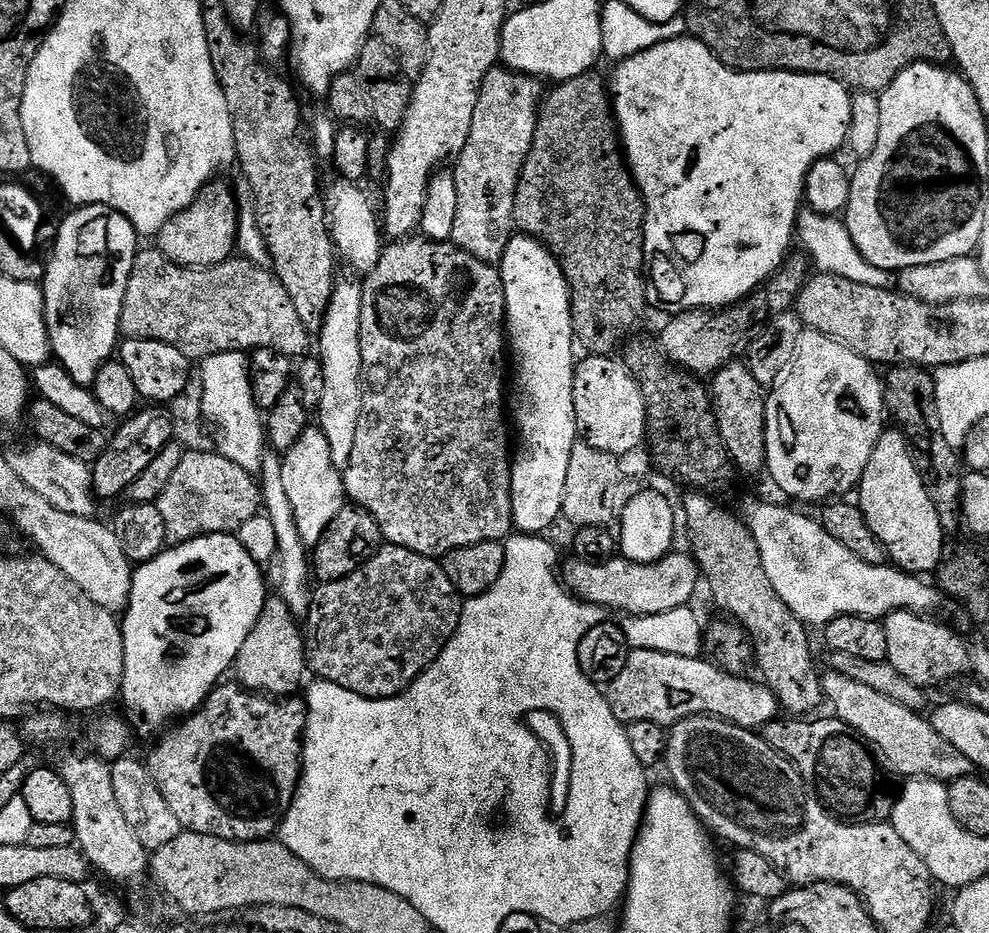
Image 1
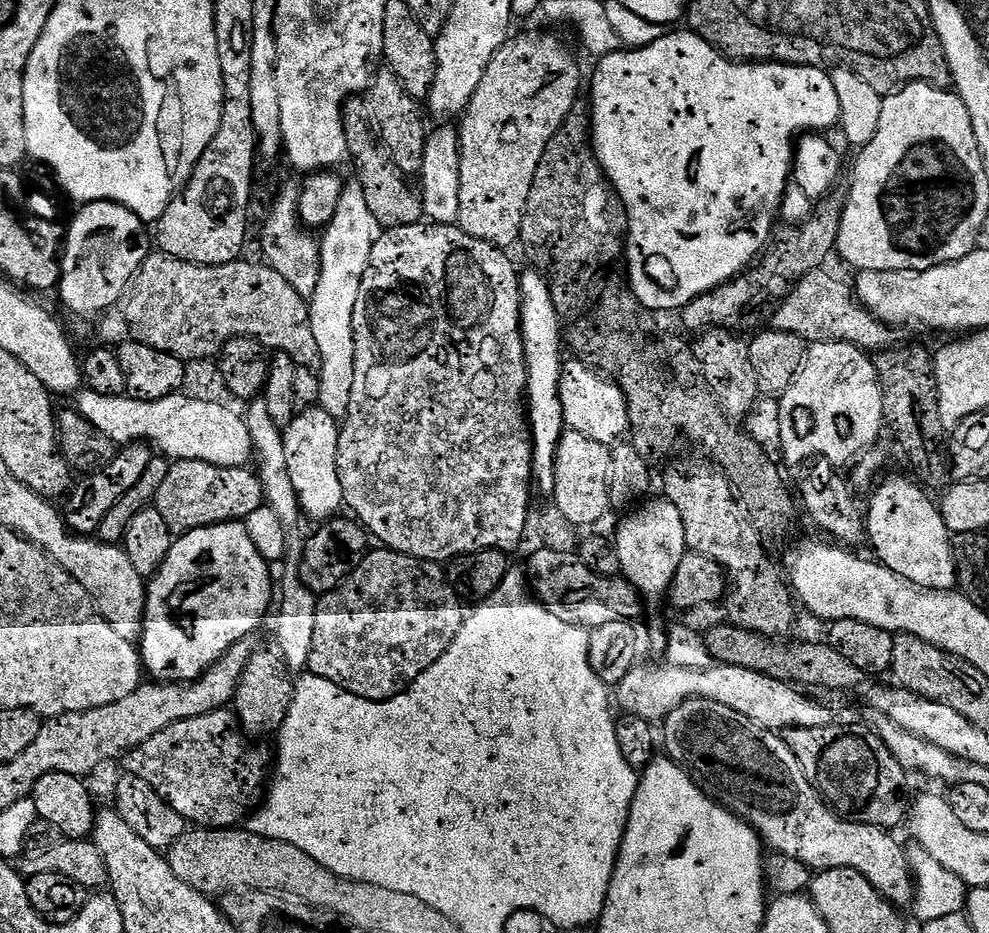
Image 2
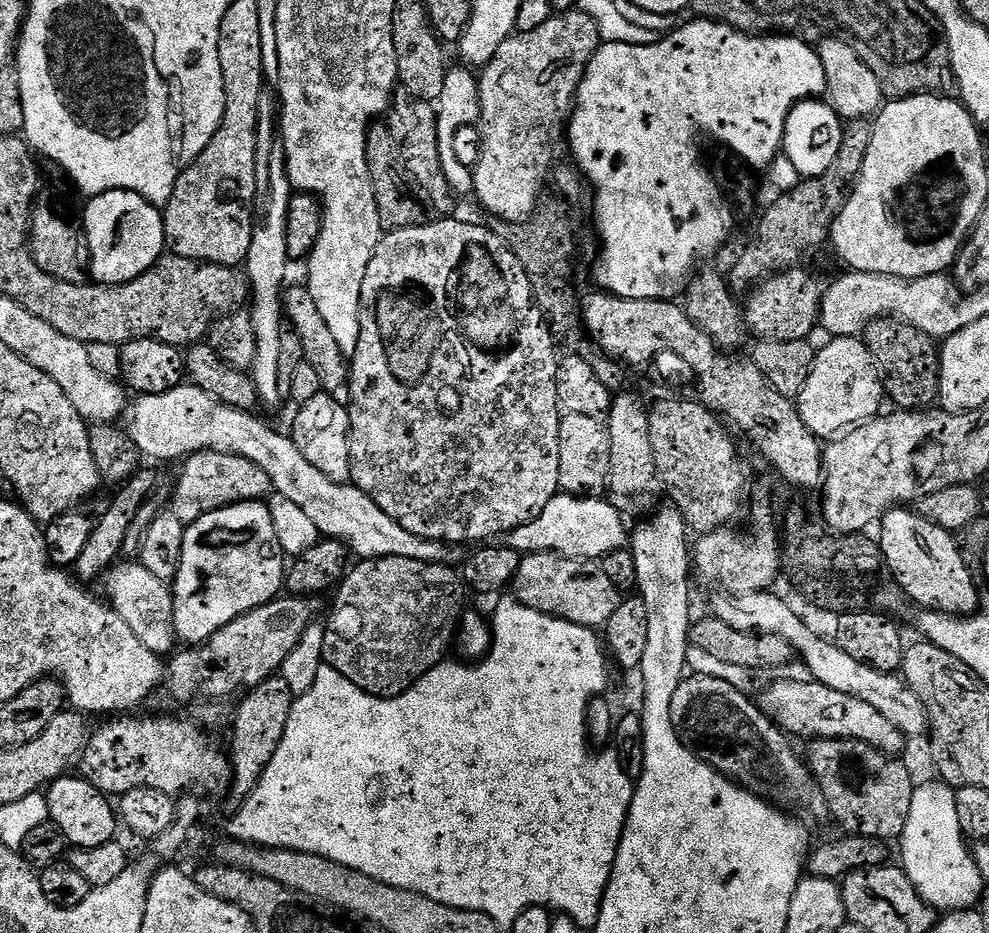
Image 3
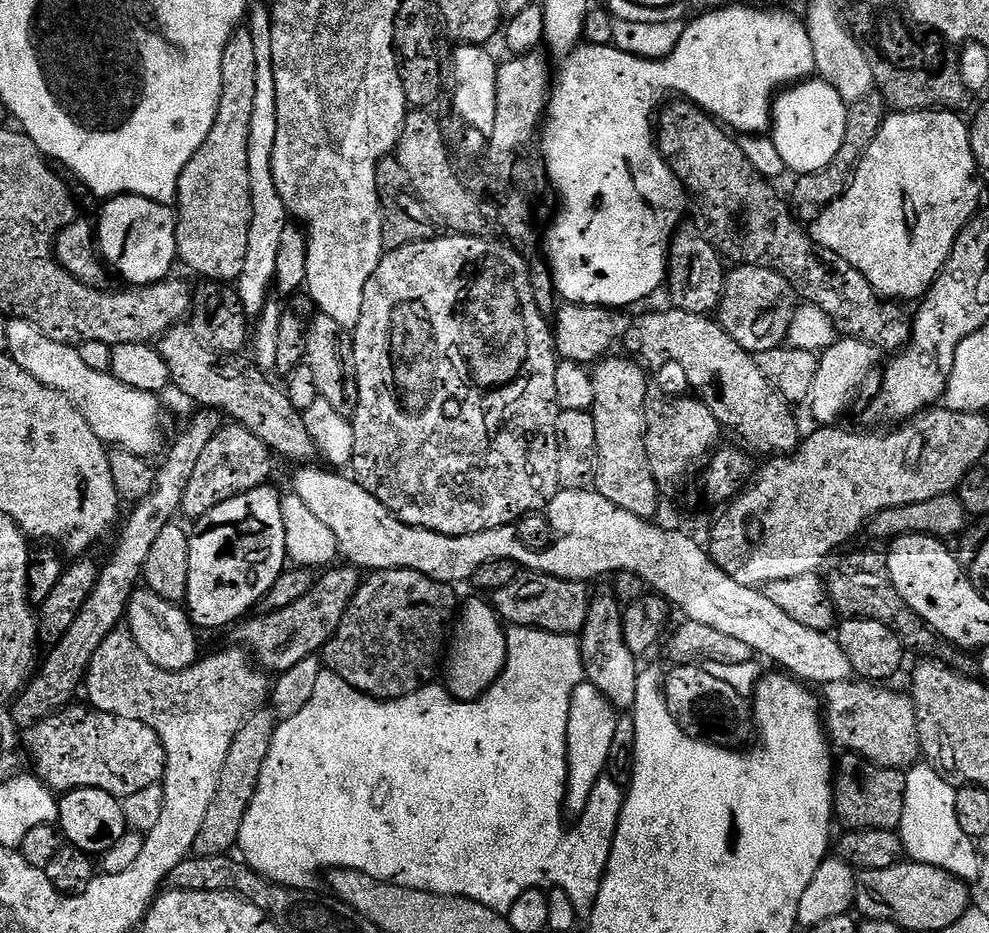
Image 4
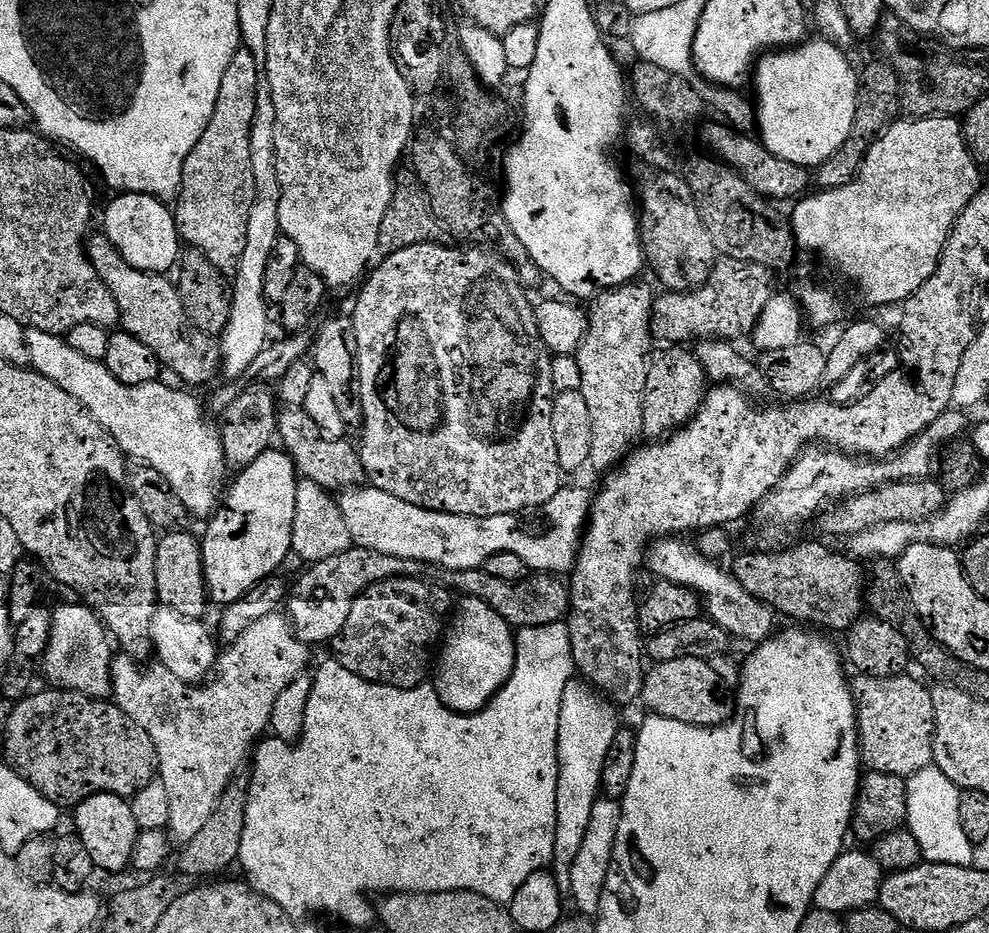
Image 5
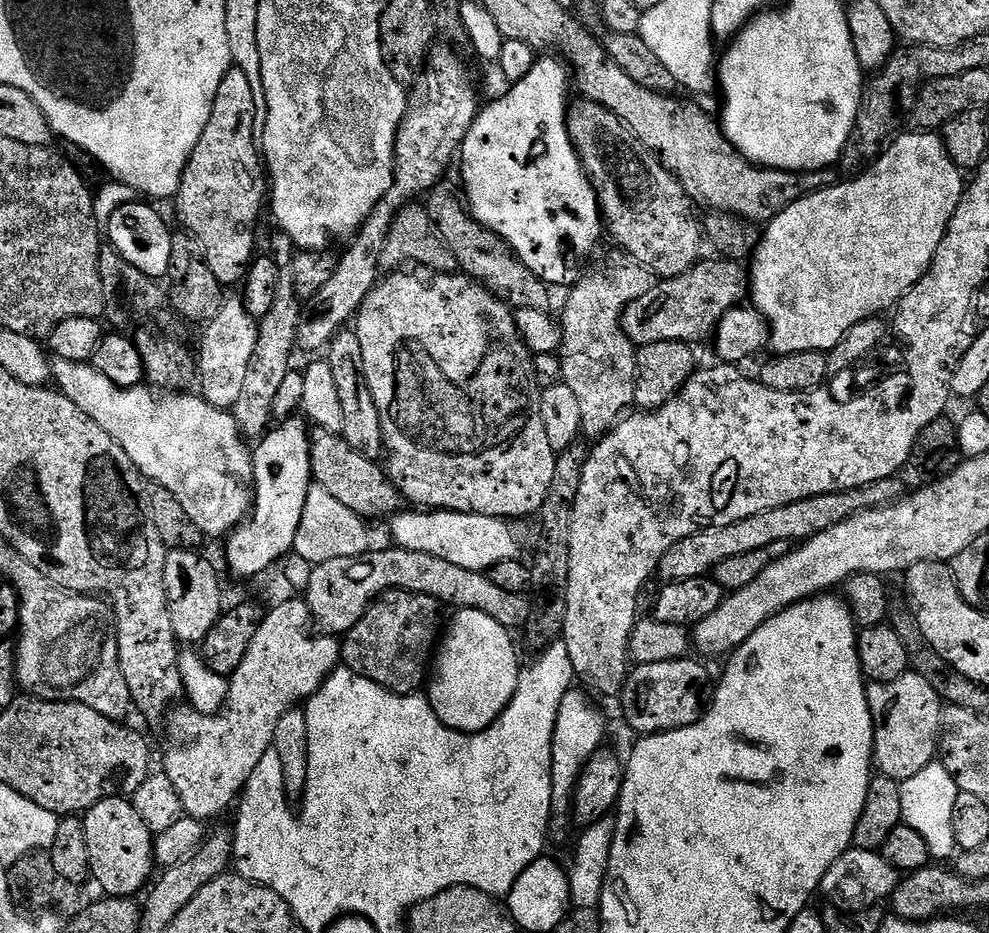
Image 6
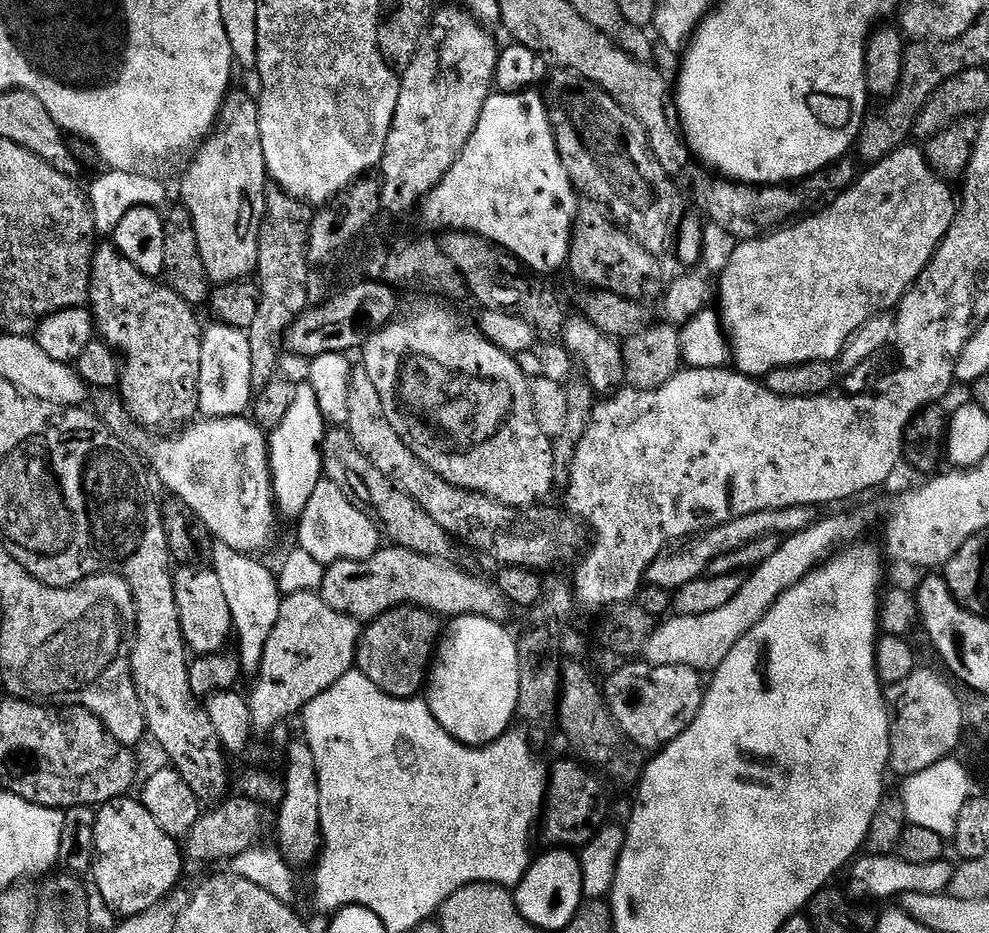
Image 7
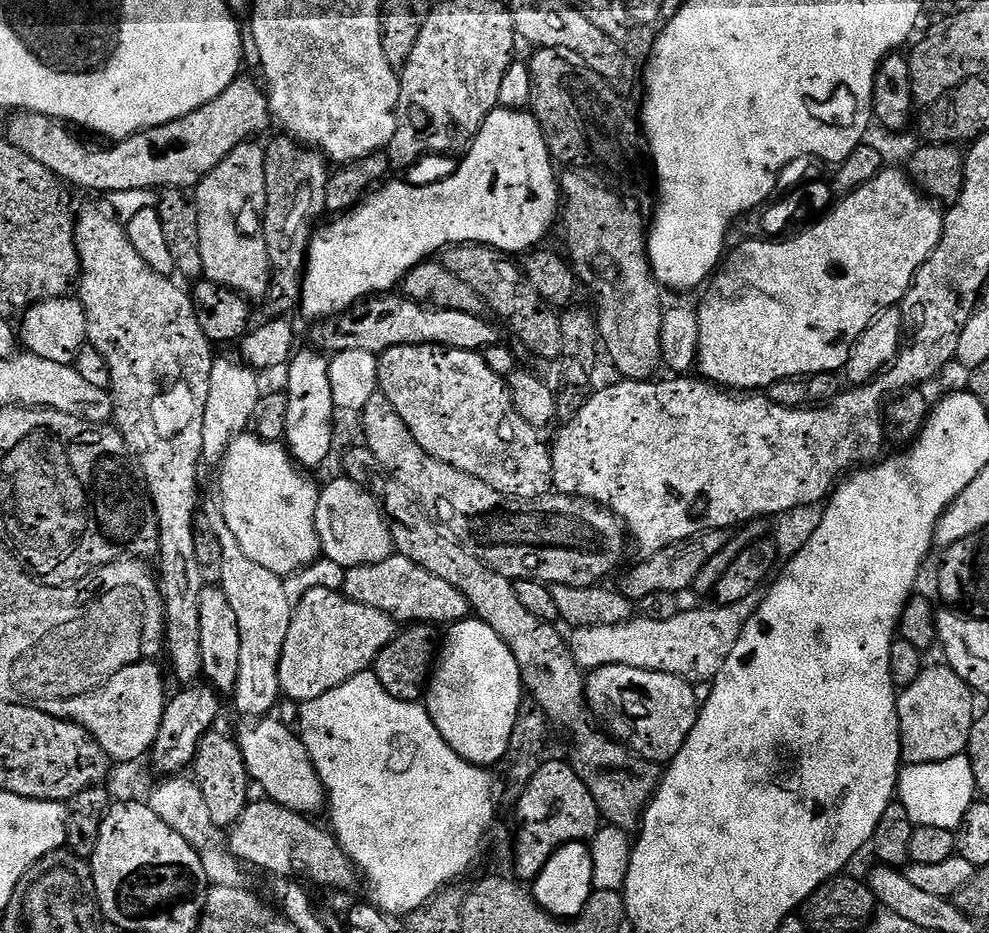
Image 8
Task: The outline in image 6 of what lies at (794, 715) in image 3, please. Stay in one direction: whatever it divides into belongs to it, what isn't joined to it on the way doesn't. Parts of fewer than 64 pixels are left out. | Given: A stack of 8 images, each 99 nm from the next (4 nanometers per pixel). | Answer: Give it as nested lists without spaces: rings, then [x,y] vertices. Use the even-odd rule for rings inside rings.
[[[914,671],[905,672],[902,678],[885,684],[869,683],[868,705],[872,721],[876,723],[872,759],[879,775],[892,780],[914,778],[918,770],[933,763],[938,756],[942,731],[942,701],[934,686]]]

